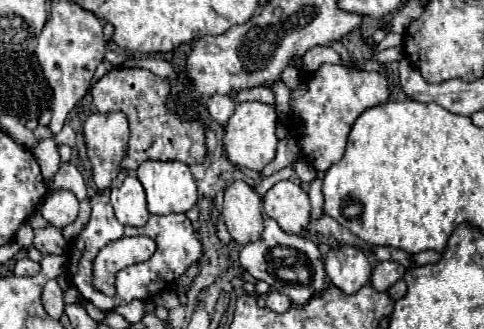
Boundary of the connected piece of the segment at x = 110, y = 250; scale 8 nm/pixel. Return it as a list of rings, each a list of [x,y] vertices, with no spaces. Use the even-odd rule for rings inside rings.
[[[131,236],[109,242],[93,260],[93,288],[113,296],[113,274],[125,266],[147,262],[155,252],[155,242],[147,236]]]

